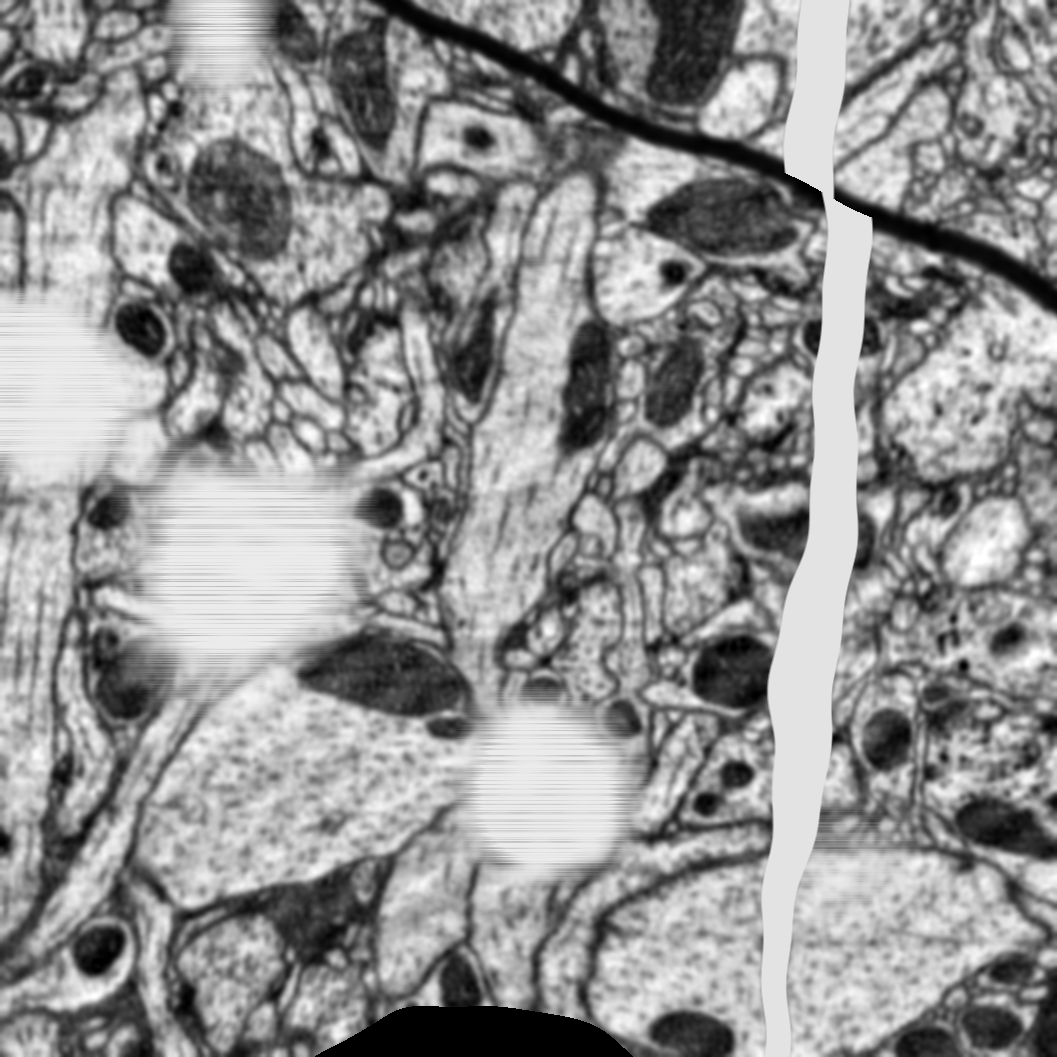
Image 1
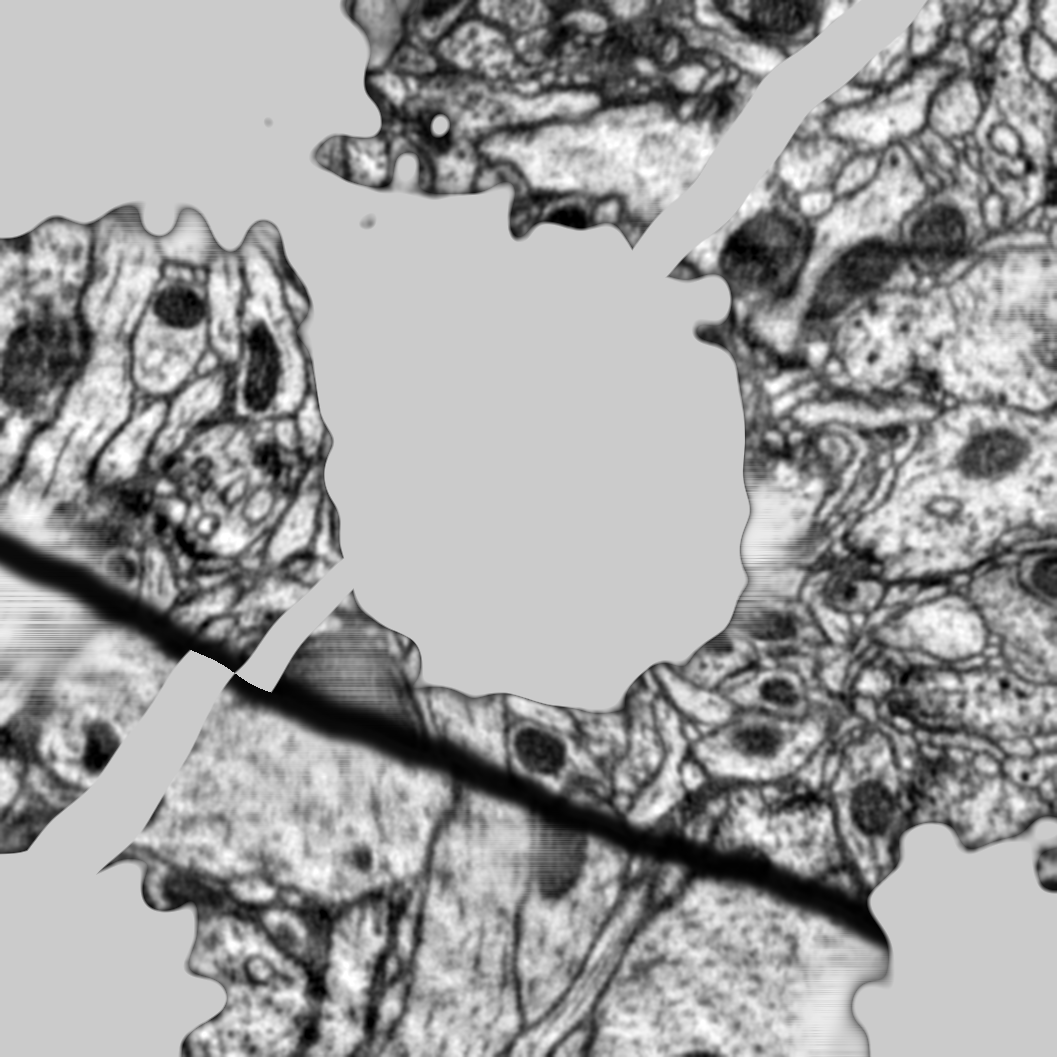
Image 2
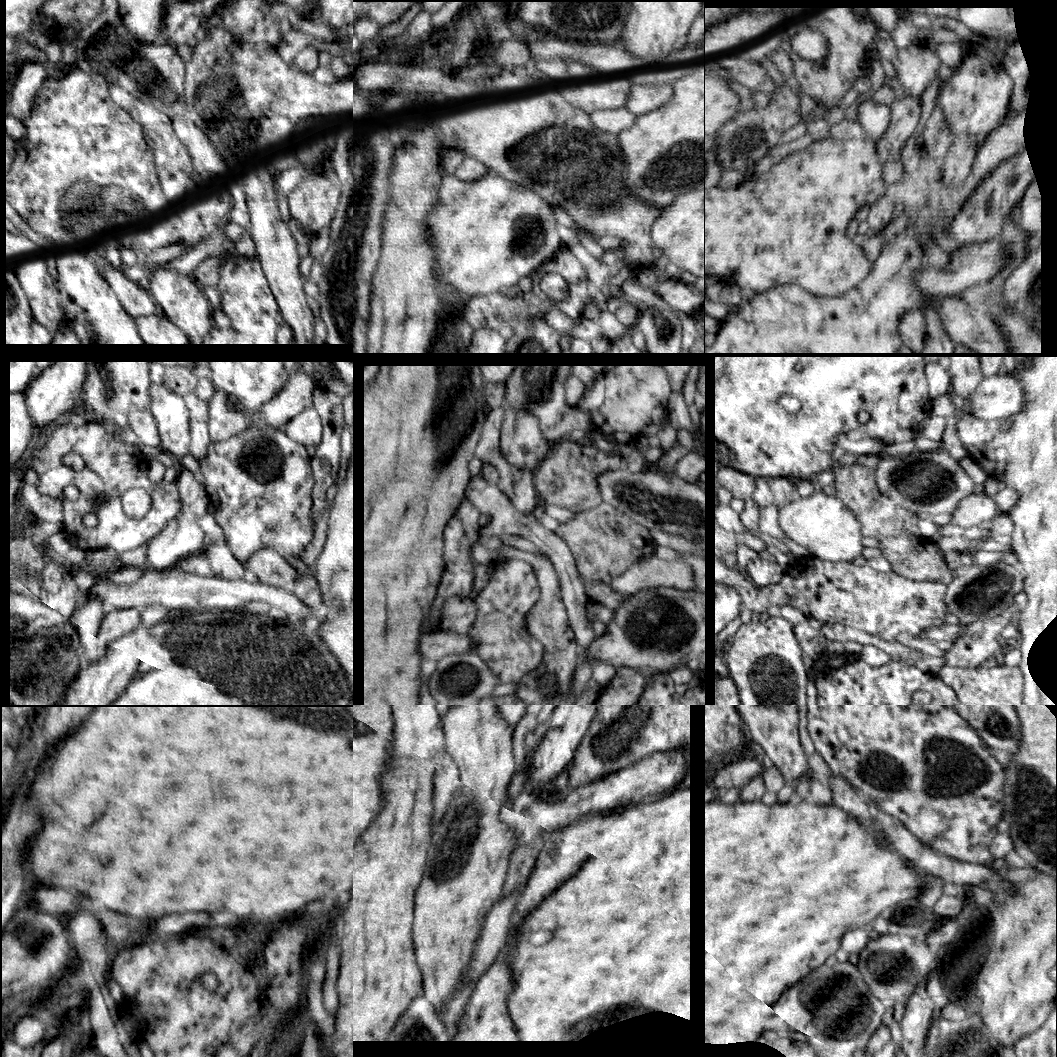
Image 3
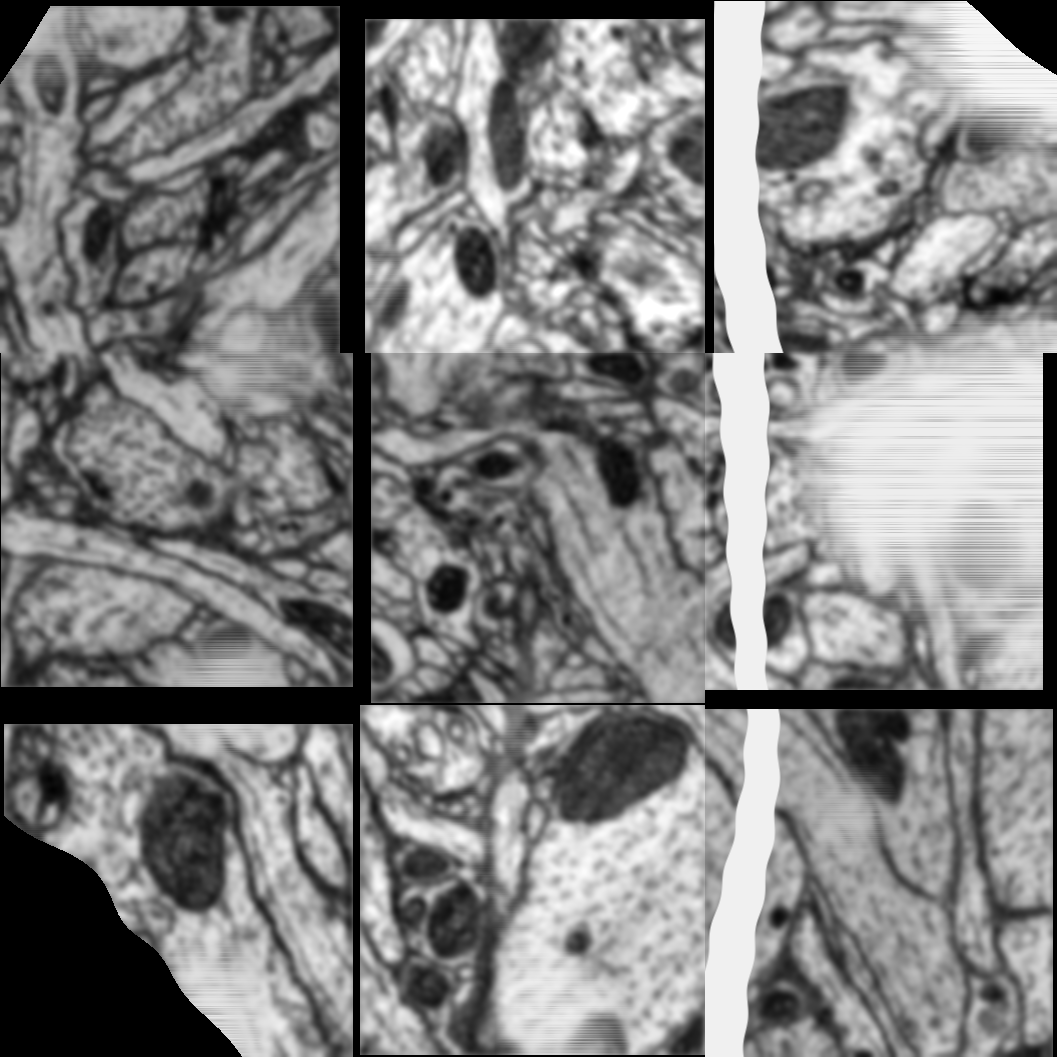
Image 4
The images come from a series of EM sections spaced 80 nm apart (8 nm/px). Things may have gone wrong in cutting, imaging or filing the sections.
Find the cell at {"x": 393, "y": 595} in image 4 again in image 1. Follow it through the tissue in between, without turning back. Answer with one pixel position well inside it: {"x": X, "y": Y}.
{"x": 309, "y": 340}

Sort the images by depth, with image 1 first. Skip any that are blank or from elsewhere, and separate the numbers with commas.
1, 3, 2, 4

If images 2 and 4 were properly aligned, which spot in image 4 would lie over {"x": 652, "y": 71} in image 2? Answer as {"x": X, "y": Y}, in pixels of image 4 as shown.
{"x": 304, "y": 138}

